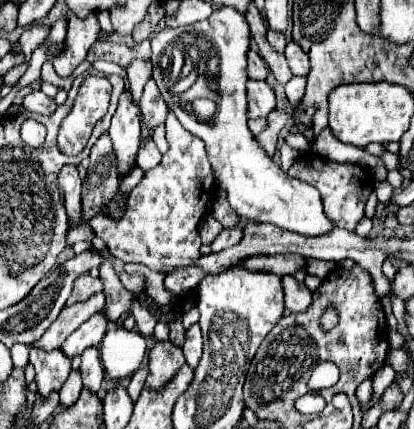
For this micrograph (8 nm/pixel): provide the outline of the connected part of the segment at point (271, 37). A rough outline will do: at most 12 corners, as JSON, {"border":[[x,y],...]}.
{"border":[[268,30],[268,42],[276,52],[286,46],[286,36]]}

